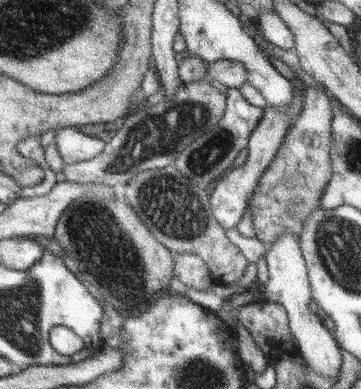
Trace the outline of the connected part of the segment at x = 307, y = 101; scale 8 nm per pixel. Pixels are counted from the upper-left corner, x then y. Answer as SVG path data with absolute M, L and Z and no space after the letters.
M317 84L317 88L305 88L303 108L293 118L293 124L289 126L289 132L285 134L285 140L279 146L275 158L259 176L255 192L251 194L245 208L245 212L251 216L255 238L265 248L275 244L283 234L299 238L305 220L315 208L319 208L319 198L333 174L329 156L331 118L331 102L323 86Z

